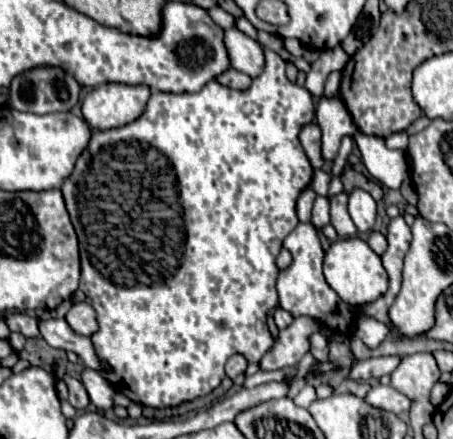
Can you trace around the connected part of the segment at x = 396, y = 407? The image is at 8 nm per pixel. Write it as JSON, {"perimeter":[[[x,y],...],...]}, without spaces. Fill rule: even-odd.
{"perimeter":[[[383,384],[369,388],[369,392],[365,394],[363,400],[367,404],[379,408],[379,410],[387,410],[387,412],[393,412],[393,414],[401,414],[401,412],[407,410],[407,406],[411,406],[411,402],[407,402],[407,396],[399,394],[391,386],[383,386]]]}

